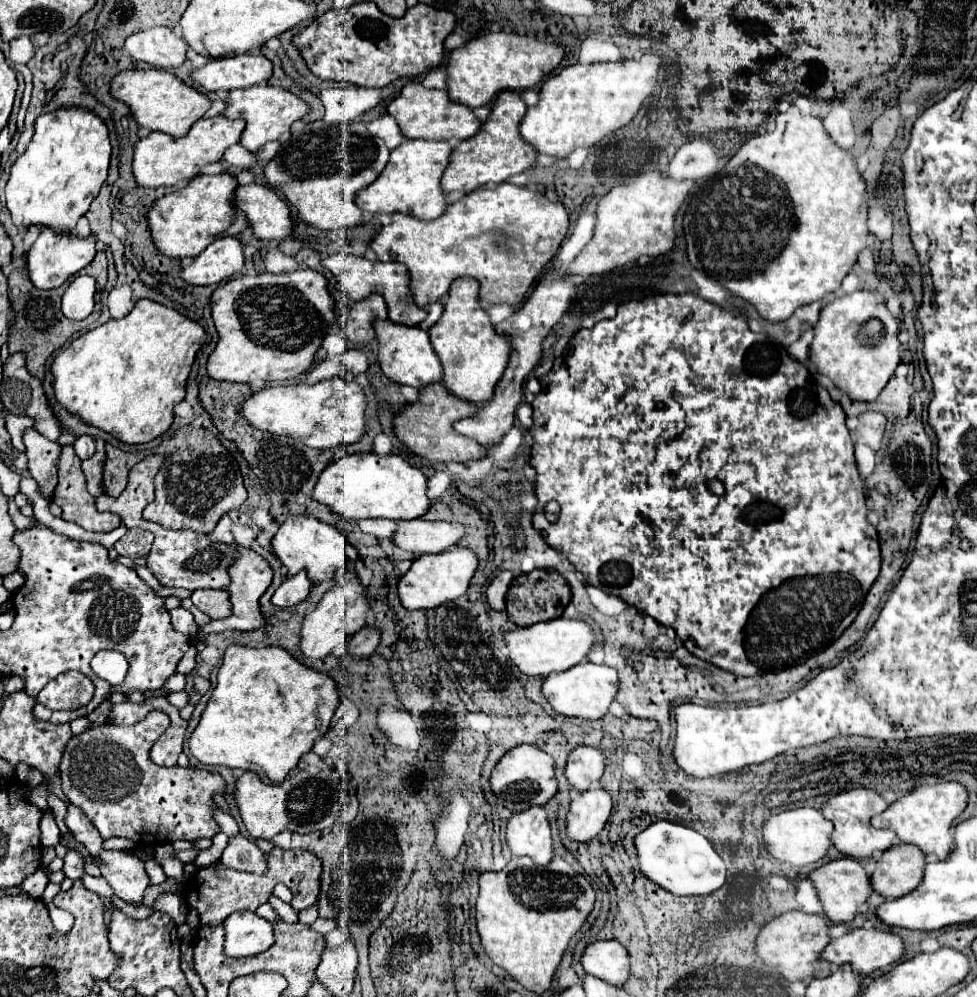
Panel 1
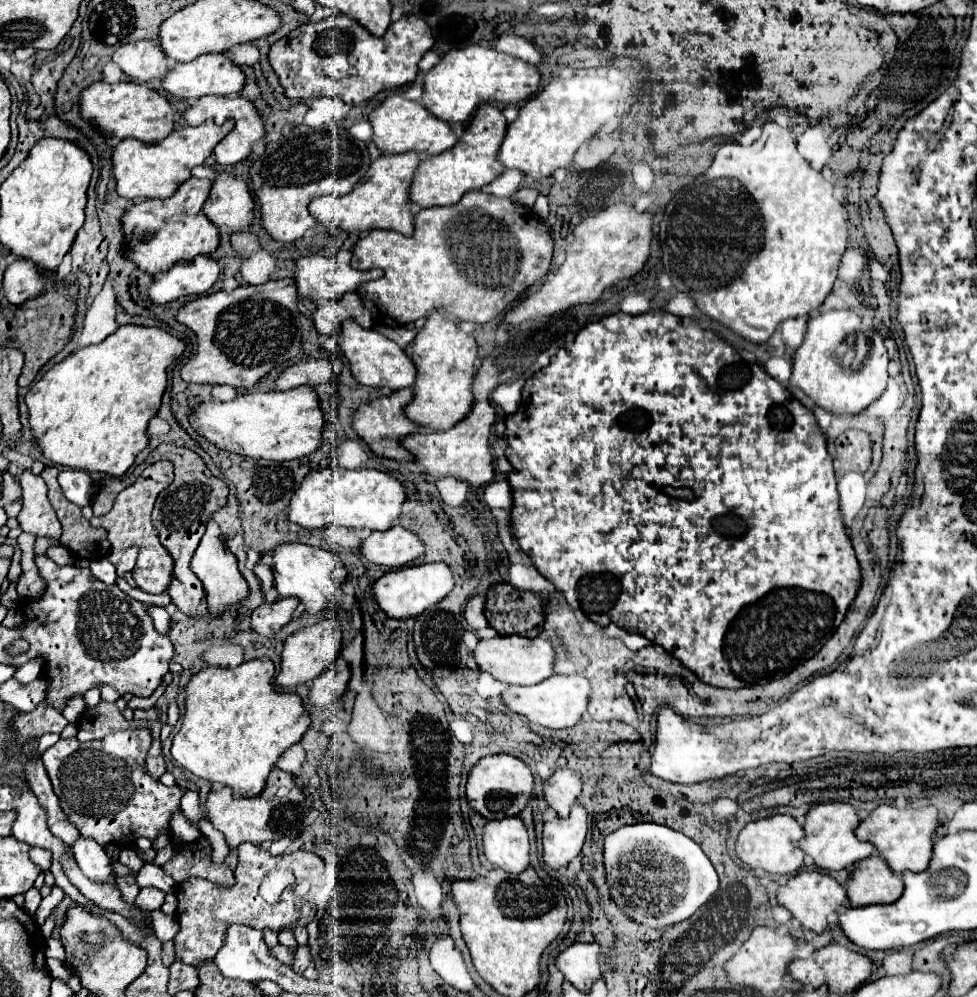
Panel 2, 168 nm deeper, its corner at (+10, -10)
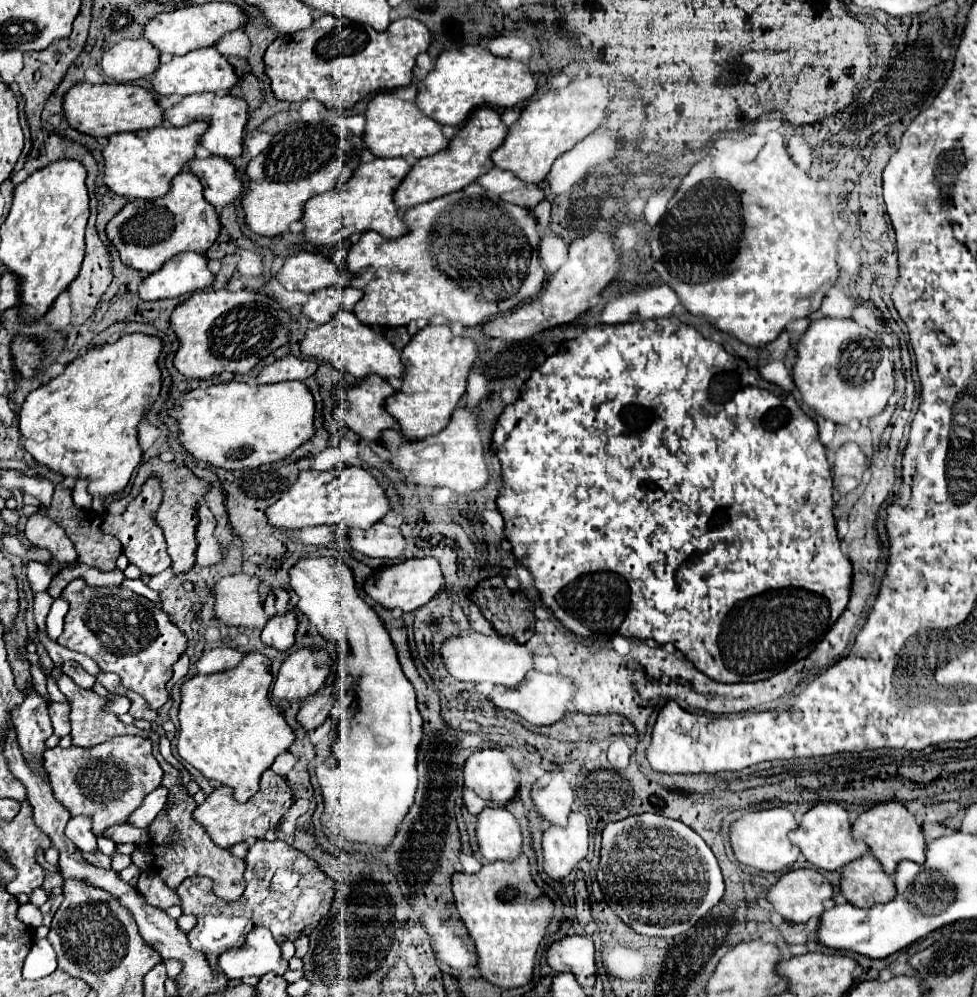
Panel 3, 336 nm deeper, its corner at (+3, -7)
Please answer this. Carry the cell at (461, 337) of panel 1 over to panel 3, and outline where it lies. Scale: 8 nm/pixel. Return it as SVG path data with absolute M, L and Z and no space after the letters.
M427 325L411 337L401 353L401 363L405 367L403 385L385 401L385 409L397 419L403 439L419 441L447 427L451 411L455 411L465 393L467 373L475 361L475 355L475 343L465 337L455 337L447 325Z

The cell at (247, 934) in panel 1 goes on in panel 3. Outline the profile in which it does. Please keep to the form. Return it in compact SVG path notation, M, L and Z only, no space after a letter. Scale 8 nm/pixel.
M265 927L251 931L243 947L221 953L217 965L229 979L241 979L245 975L261 977L269 971L283 975L289 969L287 961L281 957L279 945Z

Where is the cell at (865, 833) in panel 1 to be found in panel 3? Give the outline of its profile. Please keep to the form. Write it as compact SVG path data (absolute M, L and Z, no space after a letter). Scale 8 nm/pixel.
M819 803L815 807L811 807L803 815L799 827L795 831L791 831L789 839L793 845L797 845L801 849L801 853L805 855L805 859L811 865L815 865L817 869L823 869L823 871L837 871L867 853L865 843L851 839L849 813L837 803Z

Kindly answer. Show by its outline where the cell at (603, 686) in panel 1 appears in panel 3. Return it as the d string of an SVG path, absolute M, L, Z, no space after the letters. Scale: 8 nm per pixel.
M529 671L517 687L511 687L511 689L497 687L493 693L493 705L499 709L509 709L533 725L551 725L567 713L565 703L571 701L573 691L575 691L575 685L571 685L567 677Z

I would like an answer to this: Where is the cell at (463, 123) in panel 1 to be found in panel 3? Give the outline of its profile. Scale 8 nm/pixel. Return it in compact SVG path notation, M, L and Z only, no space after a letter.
M377 93L365 109L365 145L375 157L405 157L417 161L447 147L447 137L441 133L441 125L423 115L415 103L401 101L391 93Z

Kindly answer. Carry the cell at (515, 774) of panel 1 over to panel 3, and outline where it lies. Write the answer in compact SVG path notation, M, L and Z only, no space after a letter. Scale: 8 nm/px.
M499 749L475 751L463 765L463 803L471 815L479 815L485 807L505 807L517 793L519 771L509 761L509 755Z

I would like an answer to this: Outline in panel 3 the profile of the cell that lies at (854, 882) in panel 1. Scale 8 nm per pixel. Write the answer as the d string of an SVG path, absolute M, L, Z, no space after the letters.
M791 869L783 873L777 883L767 891L767 901L773 905L773 911L777 911L781 917L785 917L791 923L807 923L811 917L819 917L823 913L823 901L831 899L833 887L831 883L817 873L815 869Z

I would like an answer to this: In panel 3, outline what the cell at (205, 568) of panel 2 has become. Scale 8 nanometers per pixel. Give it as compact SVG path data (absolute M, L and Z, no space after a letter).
M199 503L195 507L199 523L195 529L195 539L197 539L197 551L195 551L195 561L201 567L207 565L215 565L219 563L221 557L221 545L219 541L213 537L213 529L215 529L215 517L213 513L207 509L205 503Z

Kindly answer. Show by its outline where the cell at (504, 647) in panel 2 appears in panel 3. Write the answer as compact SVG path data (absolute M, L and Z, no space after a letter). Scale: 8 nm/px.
M469 633L469 635L457 635L449 637L441 645L441 659L447 671L457 681L469 681L469 683L493 683L503 687L515 687L519 679L527 671L533 669L533 653L527 645L515 643L511 637L501 637L497 633L493 635L481 635L481 633Z

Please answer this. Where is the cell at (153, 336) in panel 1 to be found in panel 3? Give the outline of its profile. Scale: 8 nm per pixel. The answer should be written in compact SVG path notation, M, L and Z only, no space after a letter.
M141 333L125 335L117 343L105 345L103 349L89 349L85 357L69 363L59 377L29 393L19 413L23 451L27 451L39 465L45 465L53 473L73 479L87 479L87 491L93 497L91 507L97 513L105 513L105 499L121 493L127 487L133 469L141 463L137 425L143 417L143 411L157 399L161 391L161 371L157 367L159 351L161 341Z

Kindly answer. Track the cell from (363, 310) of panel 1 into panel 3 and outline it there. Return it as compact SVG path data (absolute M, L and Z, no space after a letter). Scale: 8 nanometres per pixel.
M325 287L311 293L308 302L303 306L302 313L313 323L325 323L341 309L343 289L341 287Z

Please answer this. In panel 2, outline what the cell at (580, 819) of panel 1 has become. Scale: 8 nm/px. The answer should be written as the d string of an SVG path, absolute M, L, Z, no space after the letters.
M576 802L568 818L556 818L544 824L542 832L544 862L552 868L566 866L580 854L586 834L588 834L588 812L582 804Z

